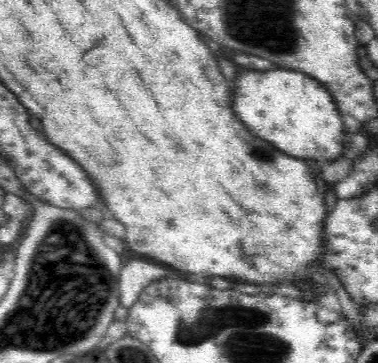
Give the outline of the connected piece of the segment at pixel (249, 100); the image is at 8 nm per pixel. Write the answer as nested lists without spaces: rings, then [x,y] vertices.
[[[269,70],[269,72],[243,72],[237,80],[237,92],[233,110],[241,118],[245,126],[251,126],[249,130],[277,146],[277,150],[297,156],[299,159],[310,162],[333,162],[337,161],[343,154],[348,144],[346,124],[349,122],[337,109],[334,98],[313,78],[309,78],[303,72],[295,70]]]

